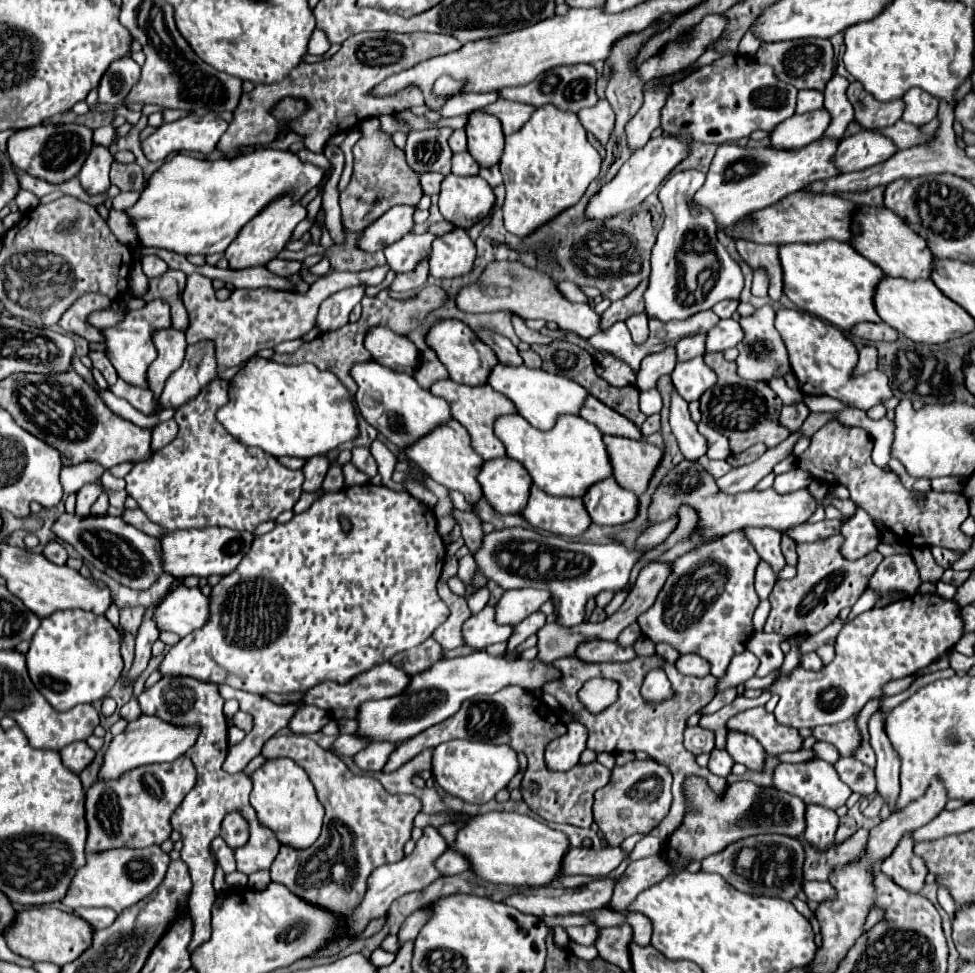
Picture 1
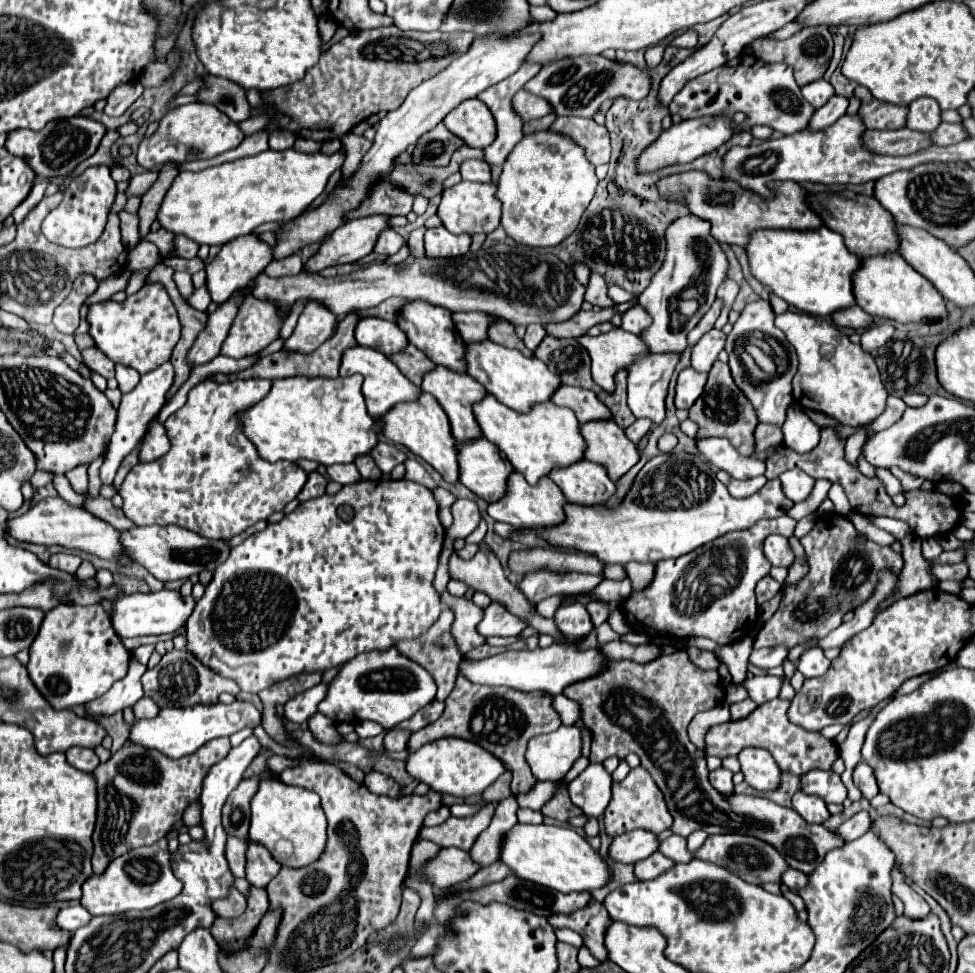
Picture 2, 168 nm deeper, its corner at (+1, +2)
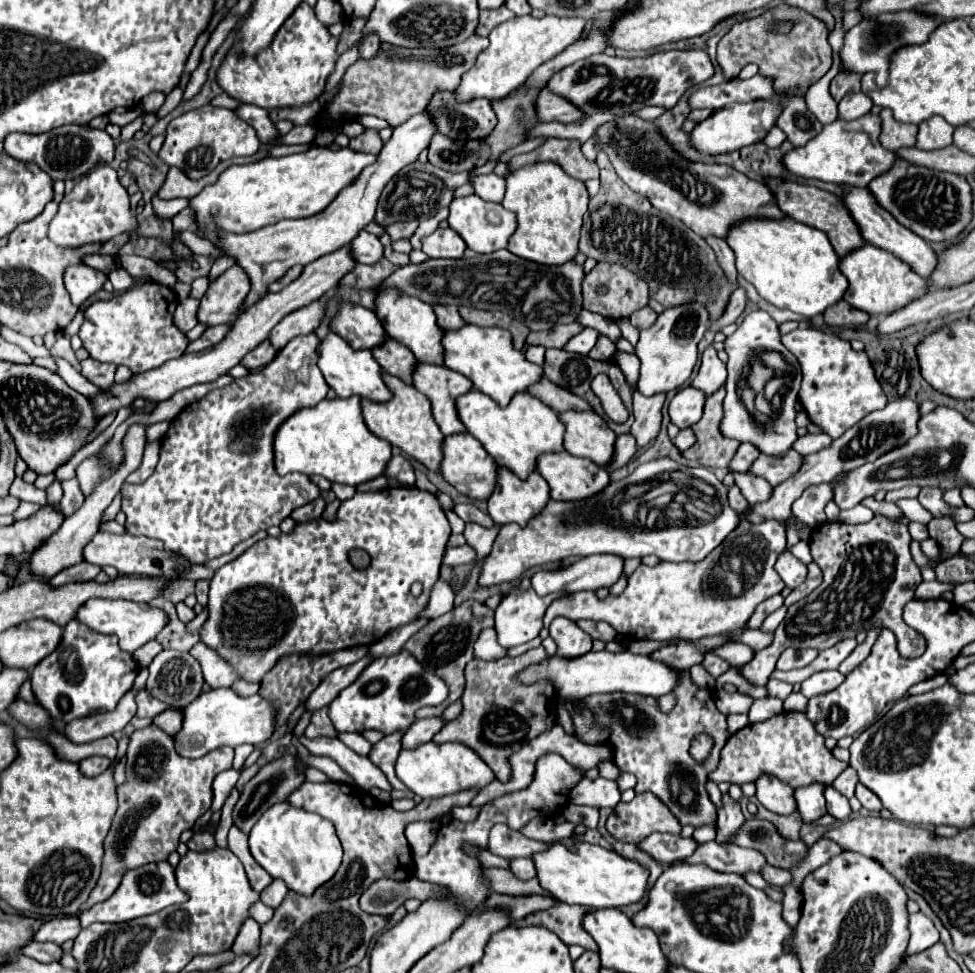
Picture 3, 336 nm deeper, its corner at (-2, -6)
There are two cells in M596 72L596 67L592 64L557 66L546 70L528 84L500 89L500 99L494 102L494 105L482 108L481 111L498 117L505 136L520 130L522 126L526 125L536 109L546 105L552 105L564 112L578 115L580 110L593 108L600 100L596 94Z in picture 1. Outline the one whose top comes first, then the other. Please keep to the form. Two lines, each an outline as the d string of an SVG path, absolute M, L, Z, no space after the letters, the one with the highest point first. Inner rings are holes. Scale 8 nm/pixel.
M592 64L557 66L551 70L546 70L528 84L500 89L499 94L501 98L531 104L531 106L536 106L536 109L552 105L564 112L578 115L580 110L593 108L600 100L596 94L596 72L596 67Z
M501 97L498 101L494 102L494 105L489 105L481 109L482 112L489 112L489 114L498 117L505 136L514 134L522 126L525 126L535 110L536 106L531 106L531 104L513 102L512 100Z

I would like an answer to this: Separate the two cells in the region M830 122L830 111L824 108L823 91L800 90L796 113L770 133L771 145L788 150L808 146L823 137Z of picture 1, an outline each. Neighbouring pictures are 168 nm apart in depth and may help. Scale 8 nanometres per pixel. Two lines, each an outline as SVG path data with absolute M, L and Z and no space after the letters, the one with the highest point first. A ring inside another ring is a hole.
M821 90L798 91L796 113L802 114L824 108L824 94Z
M826 108L802 114L794 113L793 117L781 122L781 125L770 133L771 145L788 150L808 146L823 137L830 122L830 111Z

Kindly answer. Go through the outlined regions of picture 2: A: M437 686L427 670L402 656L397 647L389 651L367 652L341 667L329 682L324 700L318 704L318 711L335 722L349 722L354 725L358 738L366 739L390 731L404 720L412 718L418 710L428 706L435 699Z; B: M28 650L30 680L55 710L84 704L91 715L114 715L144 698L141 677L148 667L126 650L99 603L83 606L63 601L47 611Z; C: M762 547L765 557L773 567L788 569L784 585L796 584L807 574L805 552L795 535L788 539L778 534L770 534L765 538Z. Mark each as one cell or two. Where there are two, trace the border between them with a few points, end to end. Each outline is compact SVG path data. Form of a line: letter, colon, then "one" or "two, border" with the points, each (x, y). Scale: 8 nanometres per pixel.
A: two, border (353, 724), (357, 721), (370, 719), (376, 721), (384, 730)
B: two, border (133, 654), (128, 659), (126, 674), (102, 695), (89, 700), (85, 704)
C: two, border (788, 539), (789, 547), (794, 555), (788, 569)

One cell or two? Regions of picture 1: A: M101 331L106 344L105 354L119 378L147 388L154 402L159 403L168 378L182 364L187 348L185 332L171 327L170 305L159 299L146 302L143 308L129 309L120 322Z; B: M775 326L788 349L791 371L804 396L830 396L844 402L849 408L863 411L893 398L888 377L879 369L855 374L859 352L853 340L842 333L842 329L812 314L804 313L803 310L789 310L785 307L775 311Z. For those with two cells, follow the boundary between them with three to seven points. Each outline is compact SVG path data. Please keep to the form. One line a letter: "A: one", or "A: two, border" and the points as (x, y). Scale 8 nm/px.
A: two, border (170, 327), (157, 330), (152, 335), (157, 355), (145, 373), (147, 387)
B: one

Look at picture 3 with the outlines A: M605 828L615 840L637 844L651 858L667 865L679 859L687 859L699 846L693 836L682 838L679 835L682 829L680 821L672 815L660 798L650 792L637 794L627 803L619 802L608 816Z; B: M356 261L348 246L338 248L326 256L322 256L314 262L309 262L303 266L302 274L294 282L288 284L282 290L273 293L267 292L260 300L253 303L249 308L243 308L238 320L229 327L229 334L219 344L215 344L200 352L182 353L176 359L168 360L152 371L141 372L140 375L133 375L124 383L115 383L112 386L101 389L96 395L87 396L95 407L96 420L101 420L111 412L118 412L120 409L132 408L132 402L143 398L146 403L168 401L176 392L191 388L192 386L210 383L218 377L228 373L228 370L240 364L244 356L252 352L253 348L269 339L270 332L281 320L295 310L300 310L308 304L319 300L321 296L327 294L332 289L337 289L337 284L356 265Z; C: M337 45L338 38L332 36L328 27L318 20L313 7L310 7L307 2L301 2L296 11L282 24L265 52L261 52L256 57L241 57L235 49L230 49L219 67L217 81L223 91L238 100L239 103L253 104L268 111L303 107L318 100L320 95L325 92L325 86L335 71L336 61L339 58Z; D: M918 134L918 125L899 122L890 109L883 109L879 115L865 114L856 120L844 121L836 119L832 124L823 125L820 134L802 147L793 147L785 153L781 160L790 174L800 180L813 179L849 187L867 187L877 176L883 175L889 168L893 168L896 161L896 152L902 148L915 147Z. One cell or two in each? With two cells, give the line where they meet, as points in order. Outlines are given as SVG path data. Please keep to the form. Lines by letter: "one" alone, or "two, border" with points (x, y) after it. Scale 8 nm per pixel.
A: two, border (678, 835), (655, 831), (637, 844)
B: one
C: one
D: two, border (879, 115), (879, 142), (895, 153)

